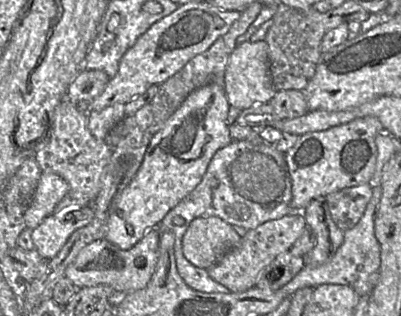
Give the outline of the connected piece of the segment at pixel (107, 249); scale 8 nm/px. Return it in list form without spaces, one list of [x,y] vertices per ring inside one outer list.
[[[151,228],[129,250],[122,250],[104,238],[85,246],[65,270],[65,276],[76,286],[77,291],[96,285],[111,286],[116,292],[127,294],[143,289],[151,280],[159,258],[159,232]]]

